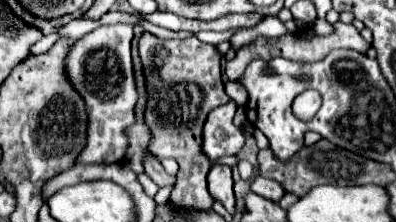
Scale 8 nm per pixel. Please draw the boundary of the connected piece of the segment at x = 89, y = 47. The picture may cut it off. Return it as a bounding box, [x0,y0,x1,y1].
[64,25,138,163]

